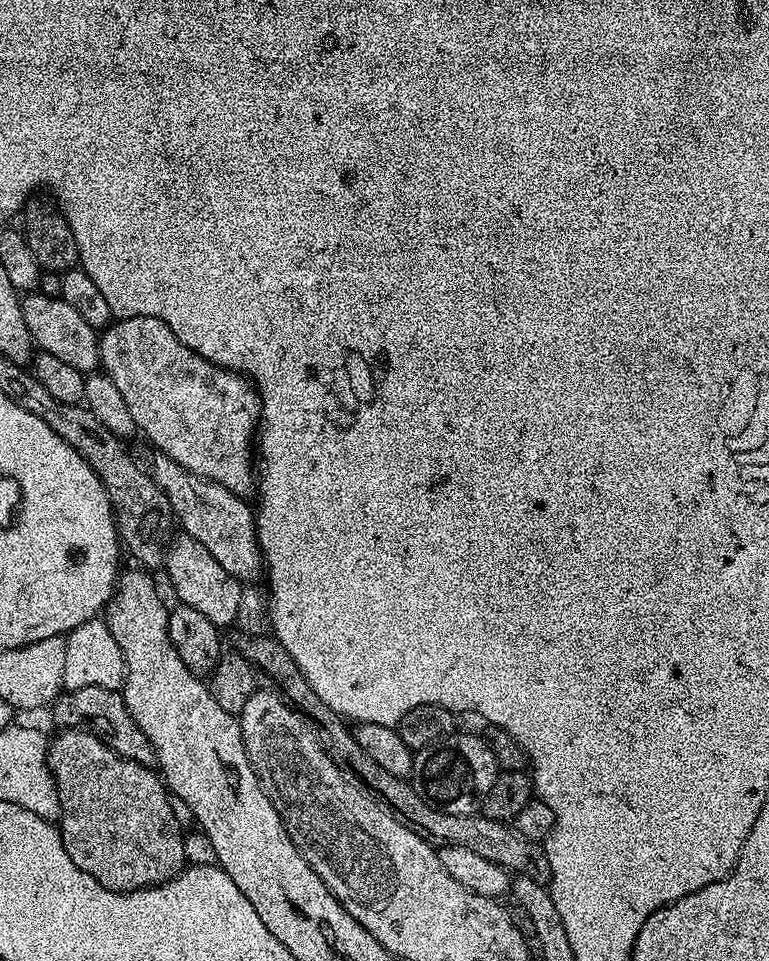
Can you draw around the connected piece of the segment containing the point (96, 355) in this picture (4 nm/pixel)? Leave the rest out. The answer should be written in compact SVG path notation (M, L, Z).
M39 290L25 295L20 301L22 318L26 318L26 330L39 351L54 354L61 362L74 366L74 370L91 374L100 368L100 336L97 329L88 325L86 318L59 296L47 296Z

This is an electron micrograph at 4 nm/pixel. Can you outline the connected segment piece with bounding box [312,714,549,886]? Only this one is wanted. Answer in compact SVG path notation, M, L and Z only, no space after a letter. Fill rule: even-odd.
M323 714L312 724L314 738L326 750L330 762L338 766L342 775L357 785L363 786L375 799L379 800L402 826L414 830L423 840L436 846L466 846L466 850L474 850L482 854L482 858L490 858L498 866L508 869L509 873L521 872L532 880L537 880L542 886L549 883L549 870L543 843L523 837L515 826L503 820L491 820L483 814L446 814L442 809L418 795L411 783L403 776L389 774L382 770L378 762L367 756L366 750L358 746L355 733L347 728L345 721L336 714Z

